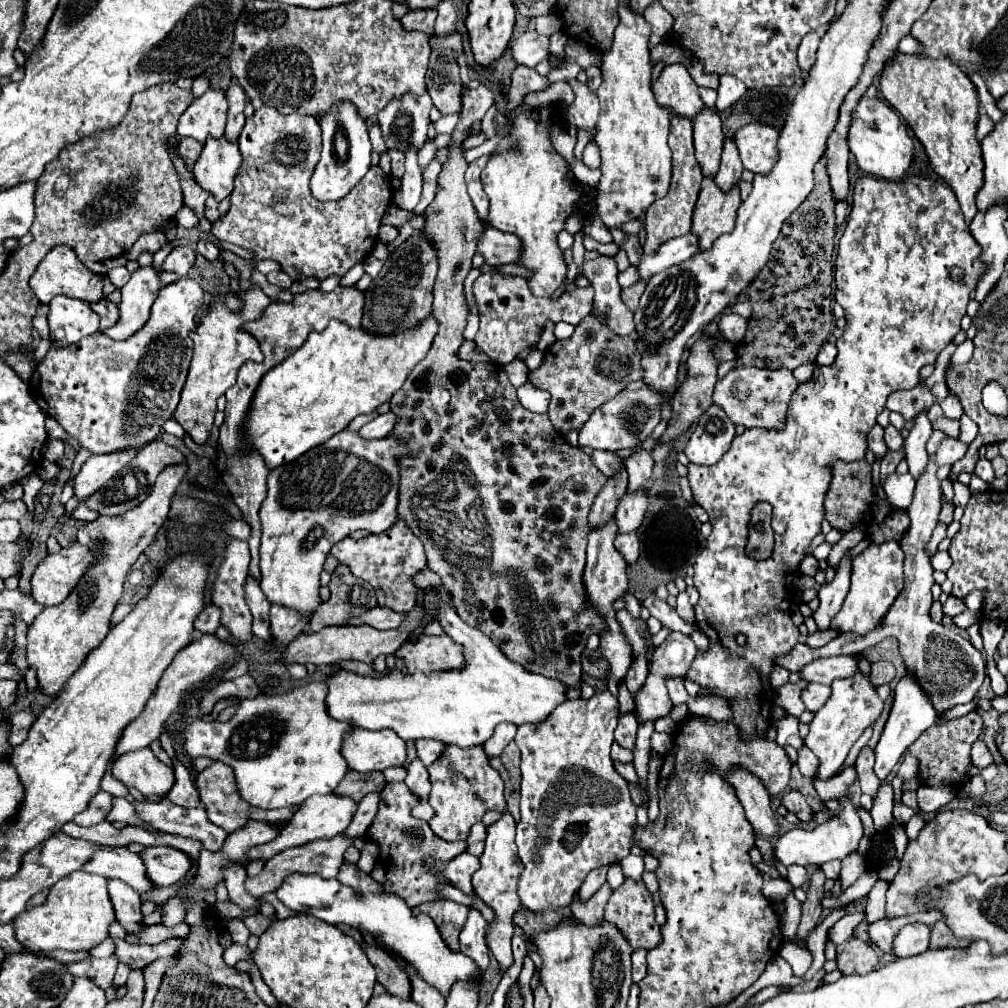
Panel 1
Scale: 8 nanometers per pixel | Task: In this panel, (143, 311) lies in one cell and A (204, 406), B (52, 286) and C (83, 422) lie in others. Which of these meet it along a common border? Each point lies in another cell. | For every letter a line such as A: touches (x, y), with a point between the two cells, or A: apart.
A: apart
B: apart
C: touches (143, 324)

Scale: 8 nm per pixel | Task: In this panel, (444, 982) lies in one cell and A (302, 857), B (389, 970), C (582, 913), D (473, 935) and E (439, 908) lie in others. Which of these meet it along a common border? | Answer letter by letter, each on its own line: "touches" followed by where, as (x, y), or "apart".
A: touches (304, 873)
B: touches (386, 951)
C: apart
D: touches (472, 958)
E: touches (437, 929)

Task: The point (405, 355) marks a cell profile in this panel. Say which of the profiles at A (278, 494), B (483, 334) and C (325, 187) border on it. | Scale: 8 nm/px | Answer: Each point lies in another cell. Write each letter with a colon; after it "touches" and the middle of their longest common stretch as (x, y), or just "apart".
A: touches (309, 449)
B: apart
C: apart

